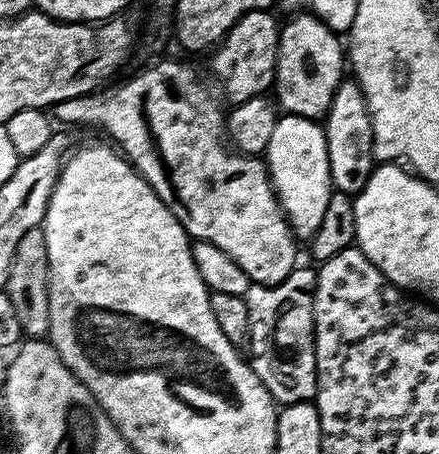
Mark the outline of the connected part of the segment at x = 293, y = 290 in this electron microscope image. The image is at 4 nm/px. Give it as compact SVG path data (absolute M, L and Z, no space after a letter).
M296 265L284 281L271 287L253 284L245 295L250 310L252 366L275 404L309 403L318 391L314 348L314 290L317 270Z

